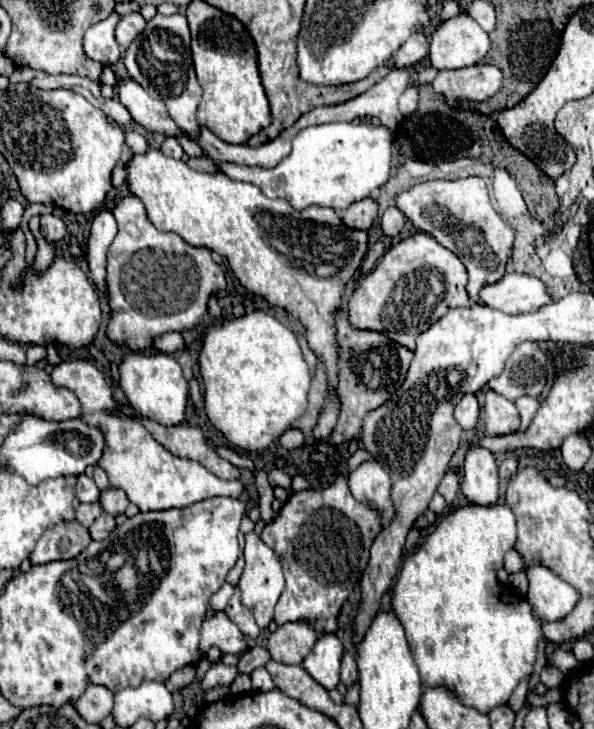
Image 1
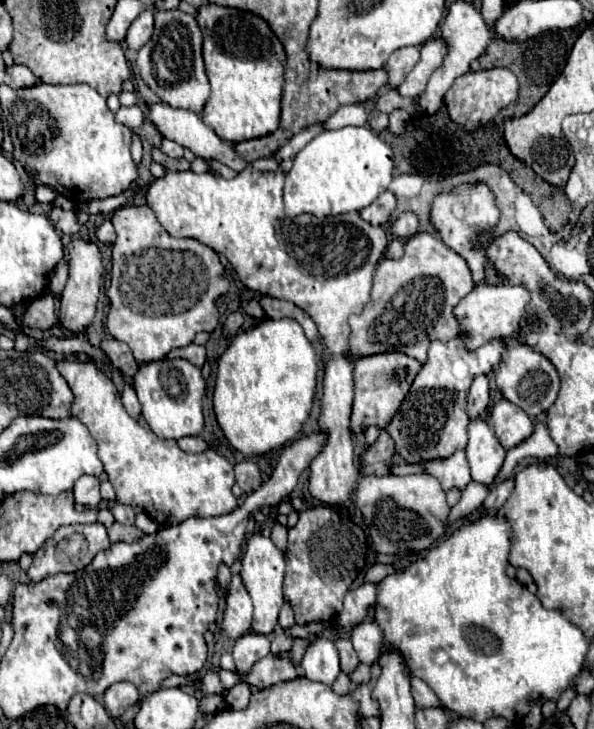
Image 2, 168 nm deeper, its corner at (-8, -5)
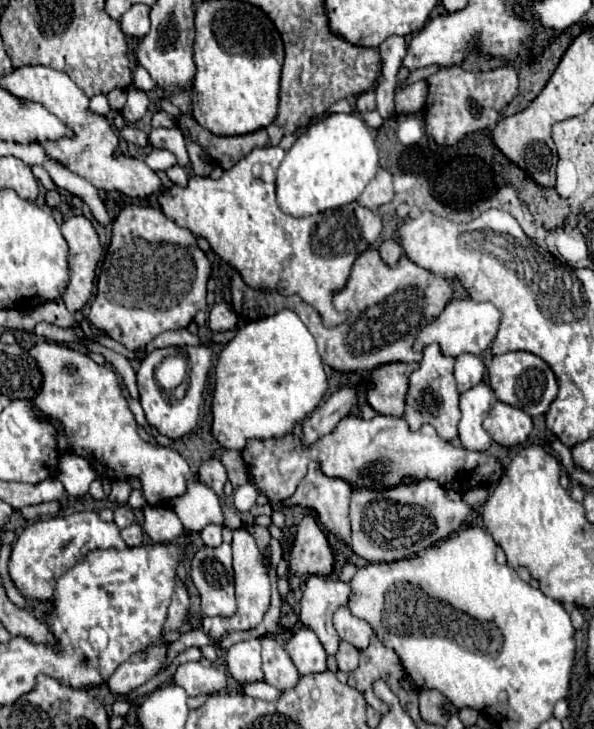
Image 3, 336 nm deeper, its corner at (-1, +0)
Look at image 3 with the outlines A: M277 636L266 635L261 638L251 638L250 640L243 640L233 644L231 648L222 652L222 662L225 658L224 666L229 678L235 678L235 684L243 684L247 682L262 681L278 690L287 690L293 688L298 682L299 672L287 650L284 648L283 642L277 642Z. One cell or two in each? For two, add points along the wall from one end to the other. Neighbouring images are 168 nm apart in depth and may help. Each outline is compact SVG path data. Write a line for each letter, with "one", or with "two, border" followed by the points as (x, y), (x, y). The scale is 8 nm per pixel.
A: two, border (260, 638), (261, 660), (262, 681)

